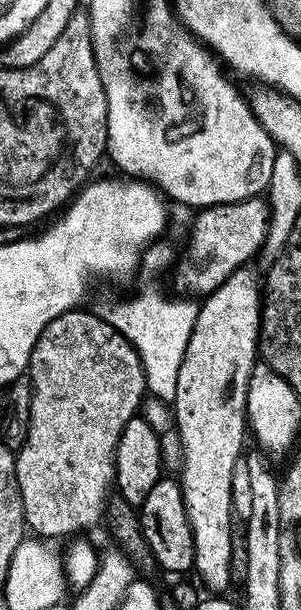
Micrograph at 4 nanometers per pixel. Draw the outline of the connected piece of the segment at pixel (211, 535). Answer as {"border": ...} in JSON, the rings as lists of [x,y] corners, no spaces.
{"border":[[[242,269],[204,296],[197,309],[191,341],[187,341],[187,353],[183,353],[183,365],[179,365],[175,430],[181,435],[185,458],[179,482],[195,541],[195,575],[213,593],[225,593],[231,587],[231,549],[235,538],[231,472],[242,458],[245,435],[247,439],[245,402],[253,364],[259,359],[257,334],[261,328],[262,294],[258,276],[256,279],[249,269]]]}

